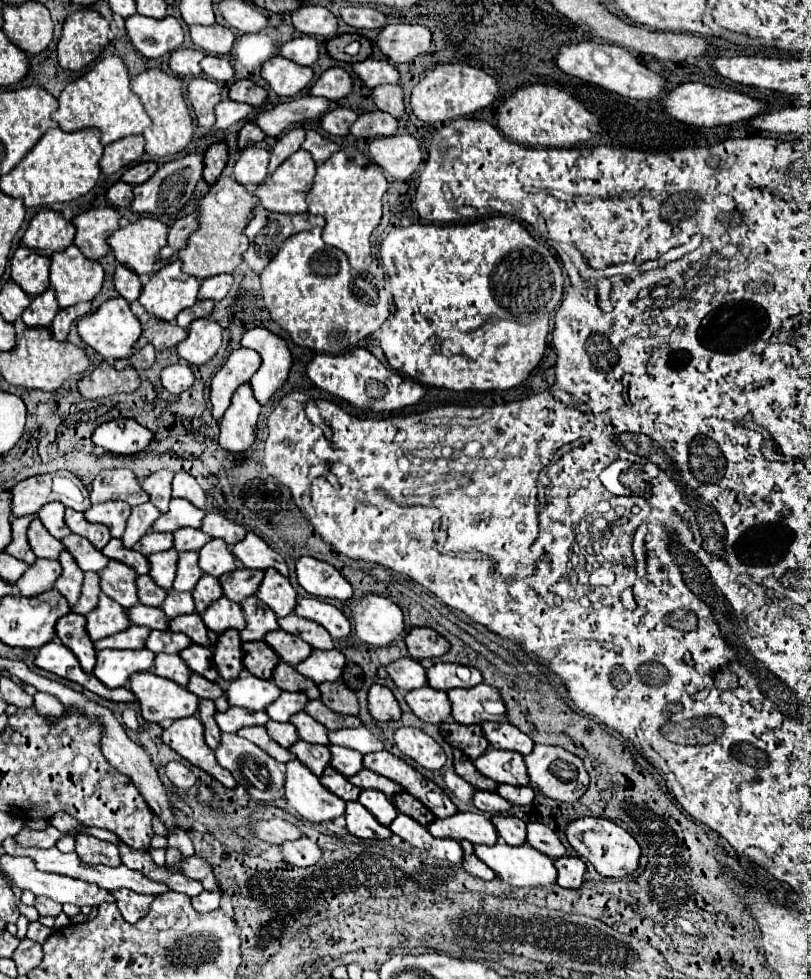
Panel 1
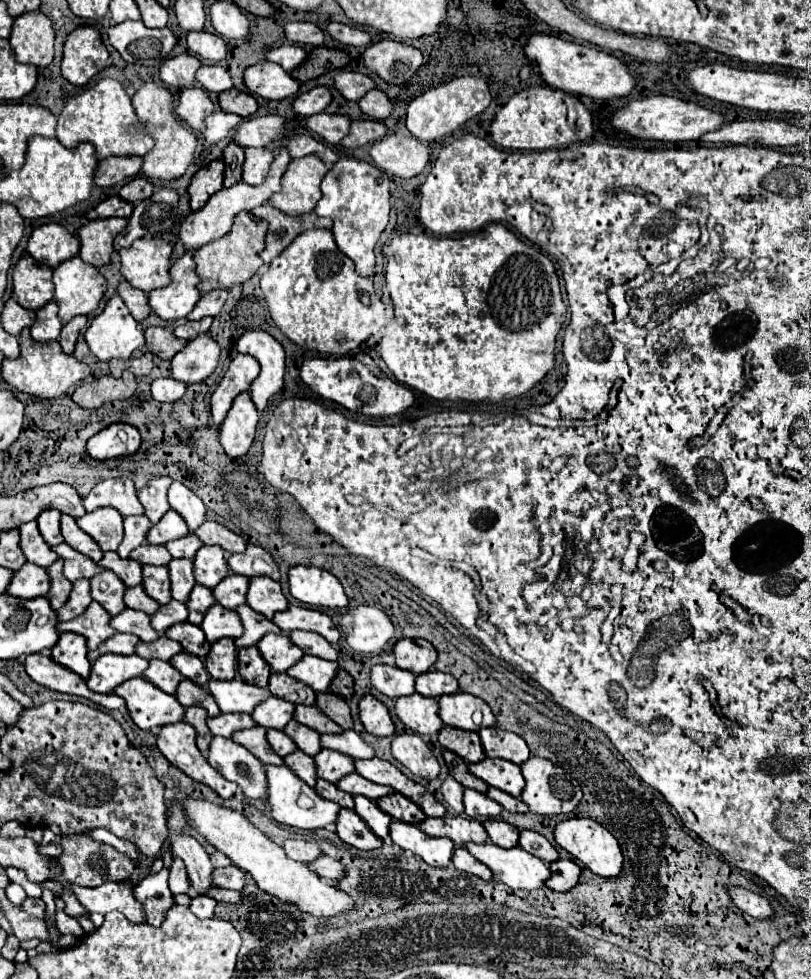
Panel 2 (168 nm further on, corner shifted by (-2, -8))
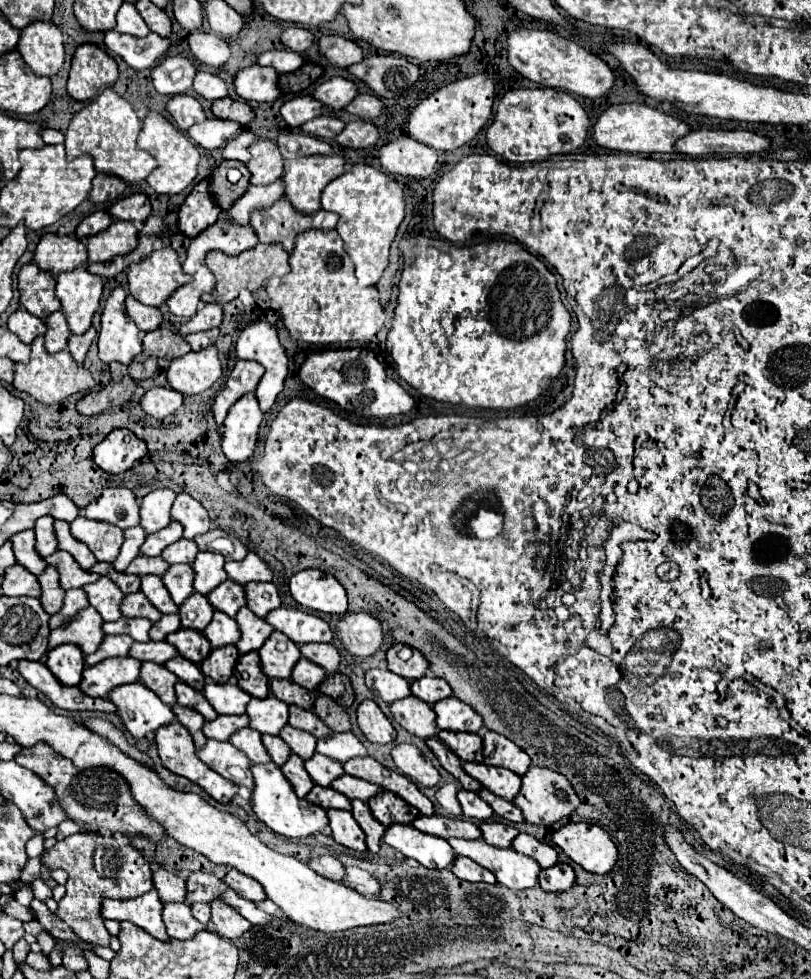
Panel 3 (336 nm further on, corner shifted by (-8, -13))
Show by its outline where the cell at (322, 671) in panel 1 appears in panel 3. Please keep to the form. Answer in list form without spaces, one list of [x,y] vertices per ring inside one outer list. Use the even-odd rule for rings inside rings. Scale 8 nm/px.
[[[301,658],[301,660],[295,664],[295,668],[293,668],[291,680],[297,682],[299,686],[303,686],[303,688],[315,692],[315,690],[319,688],[321,680],[325,680],[325,676],[327,676],[327,672],[325,672],[321,666],[317,666],[315,662],[311,662],[311,660],[307,660],[307,658]]]

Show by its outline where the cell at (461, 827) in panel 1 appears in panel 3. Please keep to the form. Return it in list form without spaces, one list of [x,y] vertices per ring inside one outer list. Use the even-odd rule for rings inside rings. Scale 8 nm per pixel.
[[[419,816],[413,820],[413,826],[419,832],[433,834],[439,838],[465,838],[465,840],[477,840],[481,838],[481,830],[475,822],[465,818],[447,818],[447,816]]]

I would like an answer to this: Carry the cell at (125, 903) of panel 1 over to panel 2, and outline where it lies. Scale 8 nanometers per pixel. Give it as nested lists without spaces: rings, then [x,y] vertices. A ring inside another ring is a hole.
[[[161,869],[157,875],[147,875],[135,887],[135,897],[143,903],[147,911],[147,923],[159,927],[165,919],[169,907],[173,907],[173,893],[167,885],[169,869]]]

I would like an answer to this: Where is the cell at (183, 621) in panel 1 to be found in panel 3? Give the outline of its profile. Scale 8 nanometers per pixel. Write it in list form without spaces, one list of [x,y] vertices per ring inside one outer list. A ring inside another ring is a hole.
[[[179,628],[177,632],[169,634],[165,638],[169,644],[173,644],[179,654],[195,664],[199,664],[201,660],[205,660],[209,656],[209,652],[213,650],[209,640],[203,636],[203,632],[199,630],[187,630],[187,628]]]

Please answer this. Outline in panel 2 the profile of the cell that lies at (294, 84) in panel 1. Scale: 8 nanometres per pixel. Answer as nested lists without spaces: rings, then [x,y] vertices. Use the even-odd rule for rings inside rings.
[[[261,61],[255,63],[251,67],[245,69],[243,73],[245,85],[253,95],[259,95],[263,99],[285,99],[285,97],[293,97],[299,91],[299,83],[297,79],[291,79],[291,75],[271,63],[271,61]]]

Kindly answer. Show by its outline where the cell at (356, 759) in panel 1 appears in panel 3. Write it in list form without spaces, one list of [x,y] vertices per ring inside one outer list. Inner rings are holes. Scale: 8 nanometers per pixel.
[[[315,754],[311,760],[307,760],[305,768],[307,768],[309,776],[313,778],[313,782],[319,786],[329,786],[333,780],[337,780],[337,776],[345,774],[341,762],[329,760],[321,754]]]

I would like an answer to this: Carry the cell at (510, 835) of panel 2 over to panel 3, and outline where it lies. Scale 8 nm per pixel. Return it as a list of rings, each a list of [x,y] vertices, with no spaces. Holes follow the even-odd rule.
[[[481,822],[479,828],[483,832],[483,838],[497,848],[511,848],[513,838],[519,834],[513,826],[507,826],[501,822]]]

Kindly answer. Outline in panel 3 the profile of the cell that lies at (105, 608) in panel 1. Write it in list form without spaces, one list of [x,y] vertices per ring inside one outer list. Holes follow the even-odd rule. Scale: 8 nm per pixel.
[[[89,606],[83,612],[79,612],[69,624],[51,630],[49,636],[49,648],[61,646],[61,644],[77,644],[85,654],[97,652],[101,646],[101,640],[105,634],[101,632],[101,616],[97,616],[95,608]]]

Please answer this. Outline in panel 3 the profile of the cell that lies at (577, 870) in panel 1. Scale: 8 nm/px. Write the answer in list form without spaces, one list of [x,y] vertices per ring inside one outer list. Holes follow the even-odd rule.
[[[555,864],[539,874],[539,886],[547,892],[565,892],[575,884],[575,870],[569,864]]]

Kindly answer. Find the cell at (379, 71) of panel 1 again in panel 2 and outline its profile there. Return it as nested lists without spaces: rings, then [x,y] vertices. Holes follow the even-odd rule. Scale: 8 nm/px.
[[[341,69],[341,71],[335,73],[335,77],[333,77],[333,87],[335,87],[345,99],[357,101],[357,99],[361,99],[367,91],[375,89],[375,83],[373,83],[367,75]]]

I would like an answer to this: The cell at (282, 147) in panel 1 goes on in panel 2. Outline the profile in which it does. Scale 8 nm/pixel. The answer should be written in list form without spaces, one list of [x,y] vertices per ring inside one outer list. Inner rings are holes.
[[[281,149],[281,151],[277,153],[275,161],[271,163],[271,169],[269,169],[269,173],[267,173],[267,177],[265,177],[265,181],[263,181],[261,185],[247,185],[247,183],[241,181],[241,183],[237,183],[237,185],[233,185],[233,187],[229,187],[229,189],[223,187],[221,191],[217,191],[217,193],[207,201],[207,205],[205,205],[203,209],[199,209],[199,211],[195,211],[195,213],[189,213],[189,215],[183,219],[181,231],[179,231],[179,239],[183,241],[185,249],[197,249],[197,247],[201,247],[201,245],[205,245],[205,243],[209,243],[209,241],[215,241],[215,239],[227,235],[227,233],[231,231],[231,227],[233,227],[233,219],[235,219],[241,211],[251,211],[253,207],[263,205],[273,193],[281,191],[281,177],[283,177],[289,161],[291,161],[291,157],[287,155],[287,149]]]

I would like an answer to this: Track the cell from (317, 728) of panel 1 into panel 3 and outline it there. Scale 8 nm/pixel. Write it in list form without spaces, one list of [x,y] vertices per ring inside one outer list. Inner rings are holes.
[[[285,726],[279,734],[287,746],[297,754],[301,756],[303,760],[309,760],[313,754],[315,754],[315,742],[317,738],[313,738],[309,732],[303,732],[303,730],[297,730],[293,726]]]

